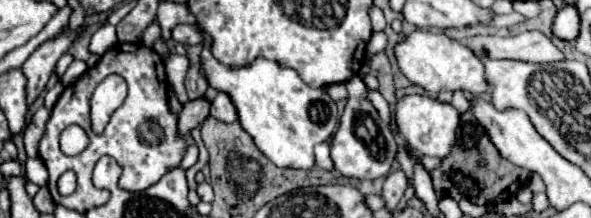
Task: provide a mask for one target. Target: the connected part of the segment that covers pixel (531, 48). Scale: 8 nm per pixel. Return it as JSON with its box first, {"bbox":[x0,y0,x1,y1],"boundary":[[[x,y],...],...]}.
{"bbox":[464,30,564,64],"boundary":[[[538,30],[520,32],[516,36],[474,36],[464,40],[468,48],[474,50],[474,54],[482,54],[482,50],[488,52],[490,58],[508,58],[508,60],[522,60],[522,62],[534,62],[534,64],[546,64],[546,62],[560,62],[564,60],[564,54]]]}

